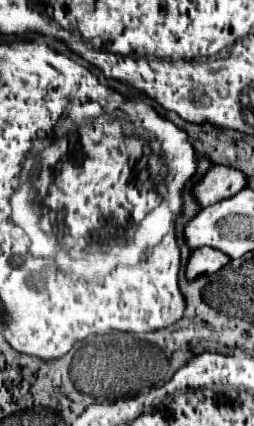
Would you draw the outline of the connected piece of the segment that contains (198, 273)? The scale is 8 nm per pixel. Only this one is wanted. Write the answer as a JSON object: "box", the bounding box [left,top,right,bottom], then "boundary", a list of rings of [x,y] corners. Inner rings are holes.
{"box":[187,247,229,279],"boundary":[[[201,247],[195,249],[187,261],[187,279],[195,279],[195,277],[203,277],[203,275],[211,275],[217,273],[223,265],[229,263],[229,257],[217,249],[211,247]]]}

